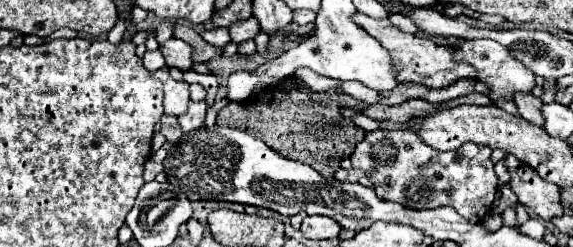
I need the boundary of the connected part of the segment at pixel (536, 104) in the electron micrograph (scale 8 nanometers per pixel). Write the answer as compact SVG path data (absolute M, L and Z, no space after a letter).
M516 94L512 100L514 100L516 108L518 108L518 114L524 120L528 120L528 122L532 122L536 126L544 124L544 118L540 114L540 108L542 108L542 100L540 98L536 98L532 94Z

